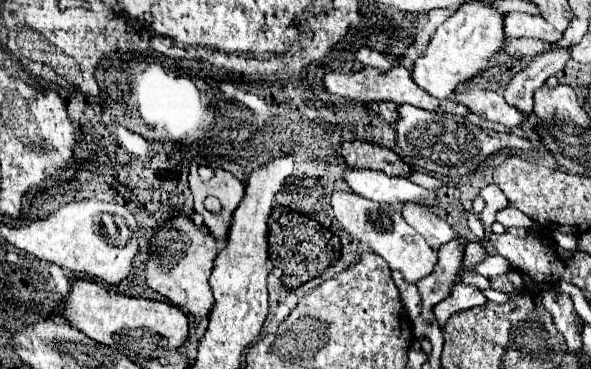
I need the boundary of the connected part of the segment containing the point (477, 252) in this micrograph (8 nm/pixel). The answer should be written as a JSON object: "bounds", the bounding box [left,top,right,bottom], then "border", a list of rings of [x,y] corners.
{"bounds":[460,243,486,271],"border":[[[468,243],[466,245],[466,257],[464,257],[464,263],[462,263],[462,267],[460,267],[460,271],[468,271],[468,267],[472,267],[474,263],[478,263],[478,261],[482,261],[482,259],[486,259],[486,251],[484,251],[484,247],[480,245],[480,243]]]}

